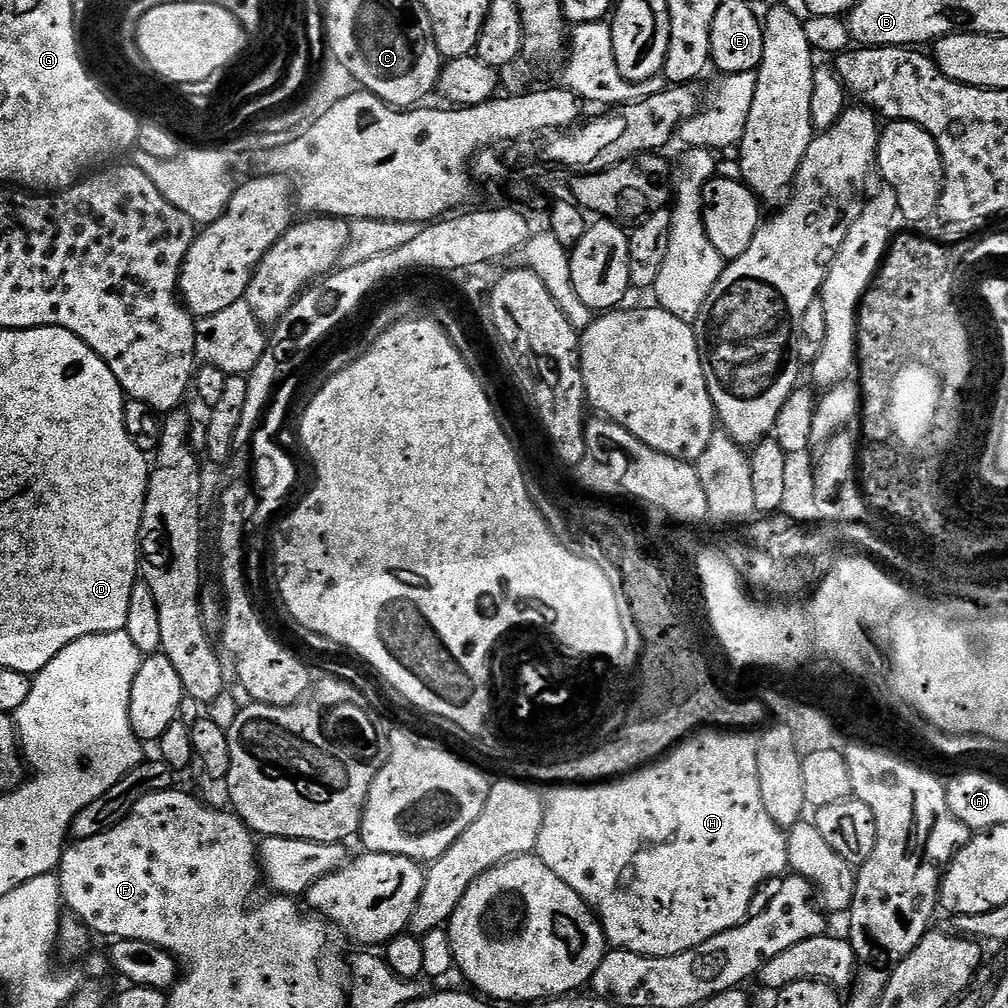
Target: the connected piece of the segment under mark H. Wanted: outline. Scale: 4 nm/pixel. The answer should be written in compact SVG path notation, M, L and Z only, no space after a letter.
M708 730L685 739L663 758L623 778L616 778L611 782L596 782L591 786L556 786L552 793L547 793L535 855L546 862L546 866L550 866L550 870L554 870L554 874L558 874L558 878L562 878L566 886L570 886L570 890L574 890L587 902L604 928L605 941L613 949L633 952L639 956L673 956L694 946L702 946L702 942L714 938L714 934L722 934L722 930L730 930L747 920L753 911L756 893L762 885L789 871L788 837L785 829L779 828L774 818L766 814L766 806L762 806L762 789L758 786L757 741L748 736L751 735Z

